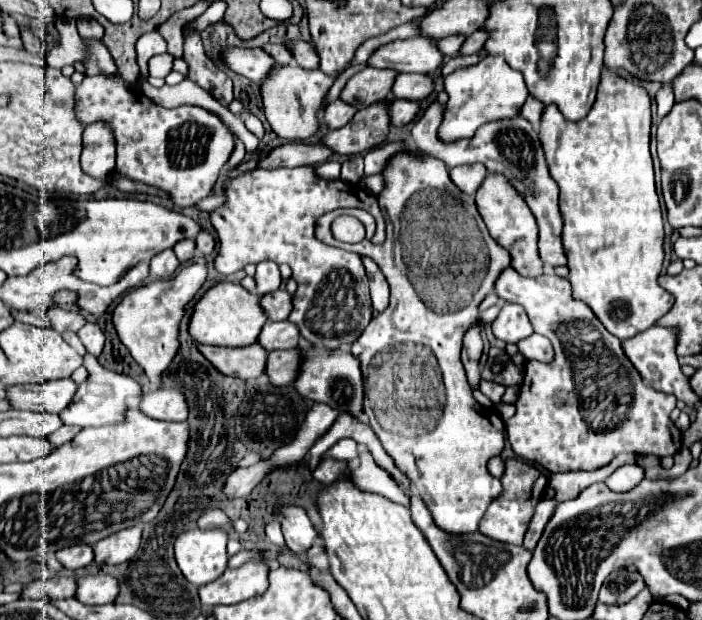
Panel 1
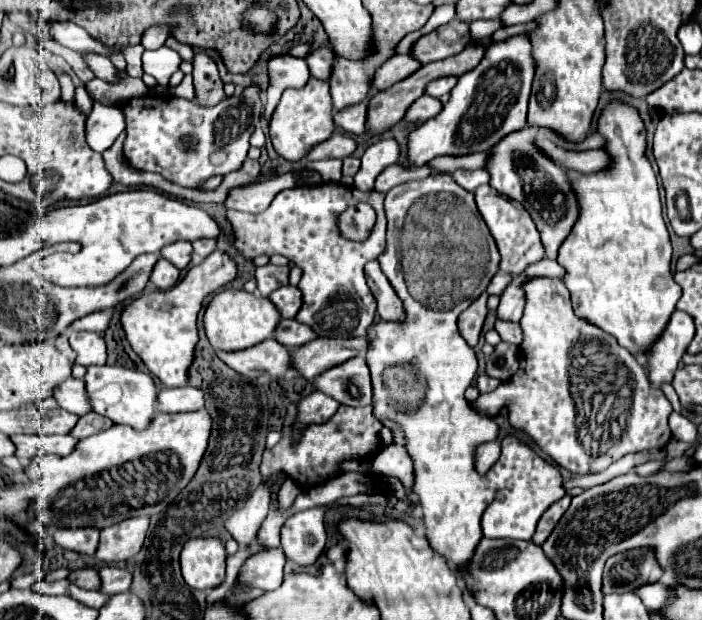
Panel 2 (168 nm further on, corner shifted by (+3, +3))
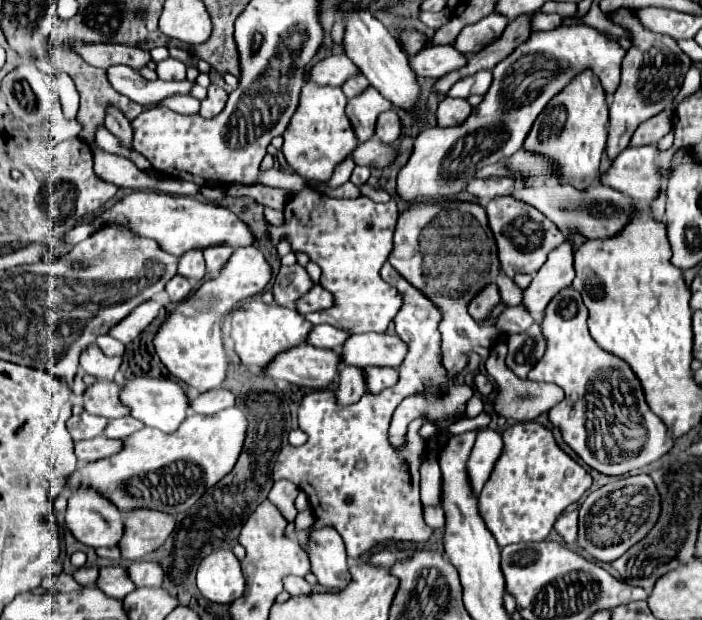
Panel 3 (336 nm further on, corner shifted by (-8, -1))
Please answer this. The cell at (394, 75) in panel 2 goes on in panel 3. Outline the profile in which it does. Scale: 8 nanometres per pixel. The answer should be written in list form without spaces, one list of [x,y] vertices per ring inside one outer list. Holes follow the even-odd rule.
[[[427,46],[419,54],[415,54],[409,62],[411,68],[417,72],[417,76],[431,76],[431,78],[443,78],[451,70],[459,70],[467,64],[469,56],[459,54],[455,46]]]

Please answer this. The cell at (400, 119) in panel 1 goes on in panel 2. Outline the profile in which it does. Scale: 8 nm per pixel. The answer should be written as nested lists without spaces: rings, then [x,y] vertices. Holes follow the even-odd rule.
[[[422,96],[420,100],[412,102],[412,106],[408,108],[408,114],[404,114],[404,120],[406,122],[412,122],[412,124],[422,124],[430,118],[434,118],[442,108],[442,102],[432,98],[432,96]]]

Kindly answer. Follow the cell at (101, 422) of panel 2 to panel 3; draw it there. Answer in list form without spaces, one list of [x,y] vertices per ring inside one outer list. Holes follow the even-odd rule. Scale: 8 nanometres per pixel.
[[[131,416],[117,418],[117,420],[109,420],[103,436],[107,436],[107,438],[127,438],[141,428],[143,428],[143,422],[139,422],[137,418],[131,418]]]

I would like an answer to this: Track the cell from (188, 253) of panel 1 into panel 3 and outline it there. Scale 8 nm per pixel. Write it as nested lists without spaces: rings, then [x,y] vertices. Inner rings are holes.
[[[191,250],[187,254],[183,254],[179,258],[179,270],[181,276],[185,276],[187,280],[203,280],[205,278],[205,260],[203,260],[203,252],[201,250]]]

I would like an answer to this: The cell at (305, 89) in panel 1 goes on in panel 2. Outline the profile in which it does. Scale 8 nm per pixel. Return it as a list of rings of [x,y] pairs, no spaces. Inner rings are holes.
[[[310,78],[310,82],[304,84],[302,88],[284,90],[270,120],[270,140],[280,156],[298,162],[314,144],[330,138],[332,132],[334,132],[334,122],[332,122],[332,102],[330,102],[328,82]]]

